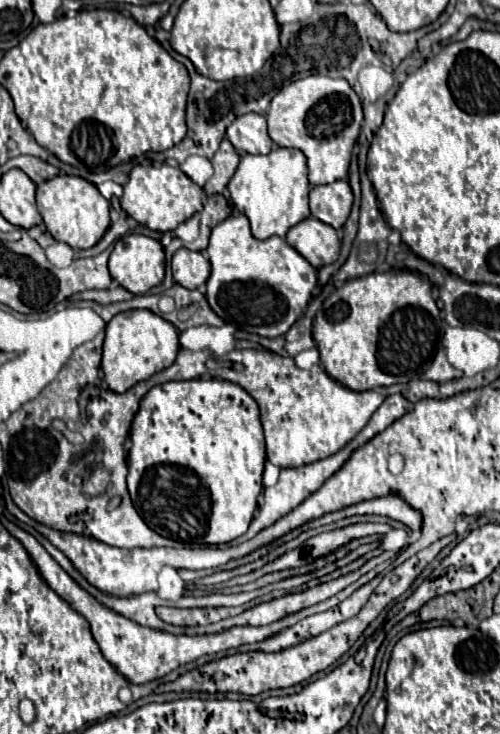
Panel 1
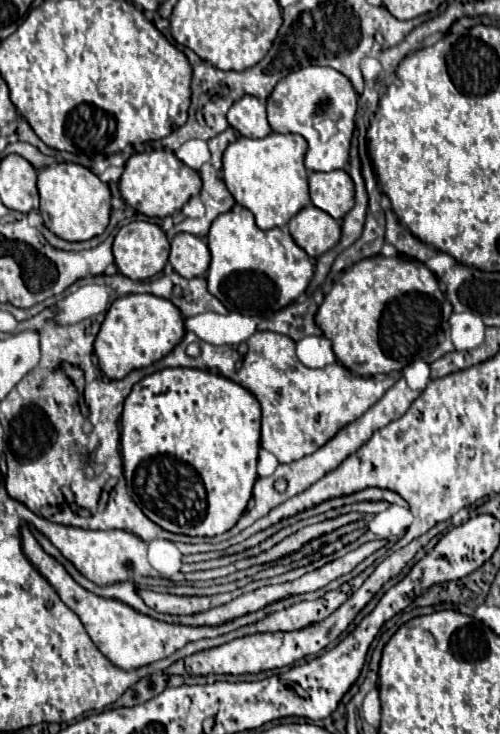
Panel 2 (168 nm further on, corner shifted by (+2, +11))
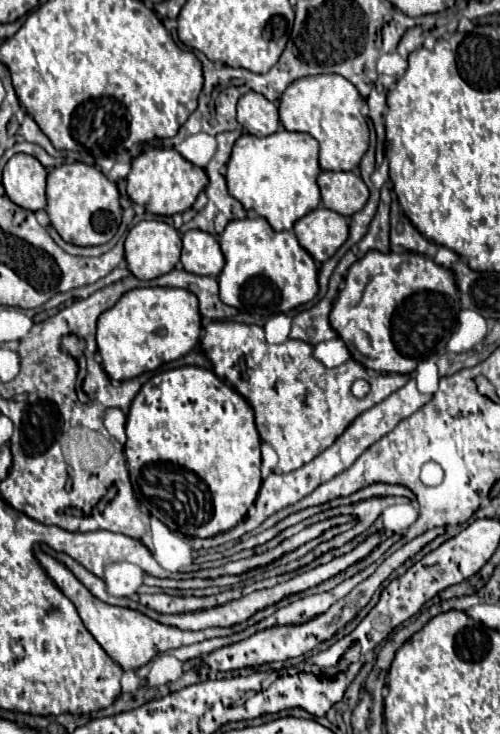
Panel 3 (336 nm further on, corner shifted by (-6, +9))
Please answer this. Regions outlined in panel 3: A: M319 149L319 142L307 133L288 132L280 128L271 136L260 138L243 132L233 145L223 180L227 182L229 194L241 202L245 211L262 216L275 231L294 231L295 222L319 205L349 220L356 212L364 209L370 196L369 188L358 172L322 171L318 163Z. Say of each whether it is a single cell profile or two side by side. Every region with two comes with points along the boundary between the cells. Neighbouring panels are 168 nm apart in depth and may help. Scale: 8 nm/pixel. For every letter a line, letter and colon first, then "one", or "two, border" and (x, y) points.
A: two, border (322, 171), (316, 178), (321, 204)

